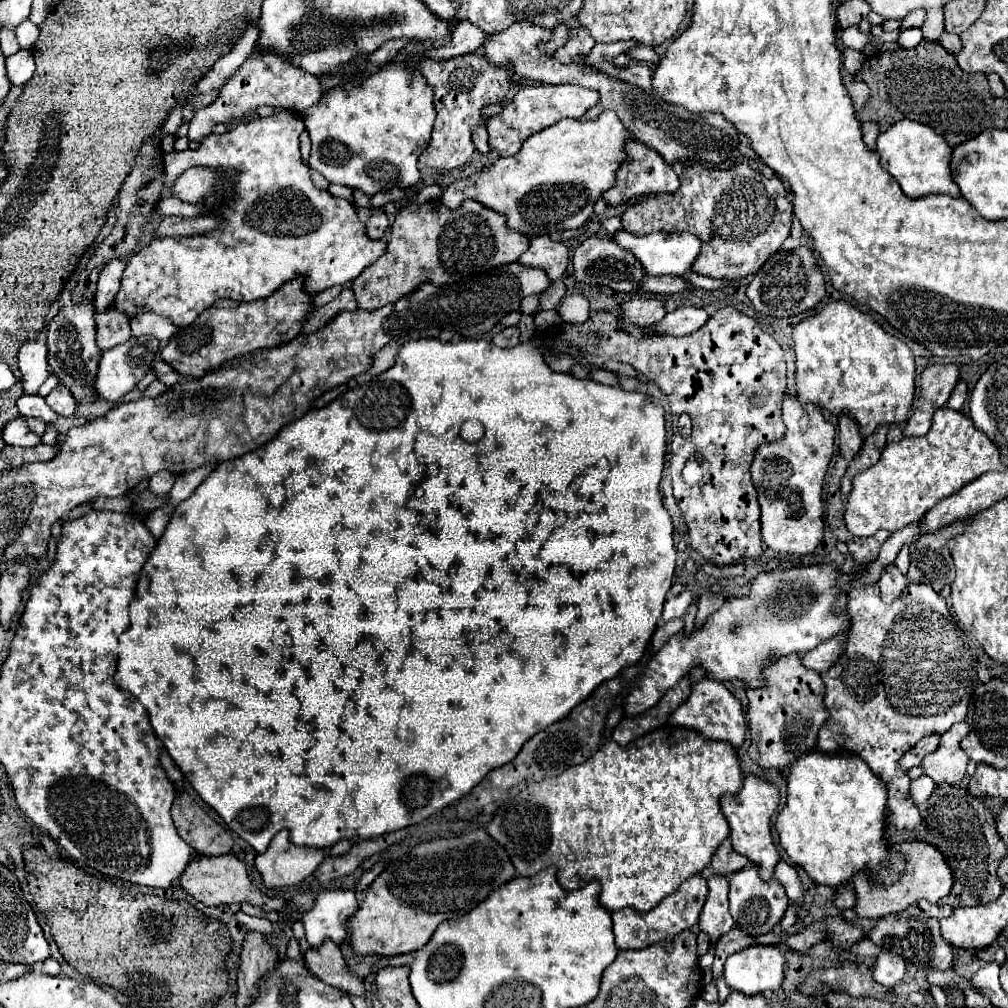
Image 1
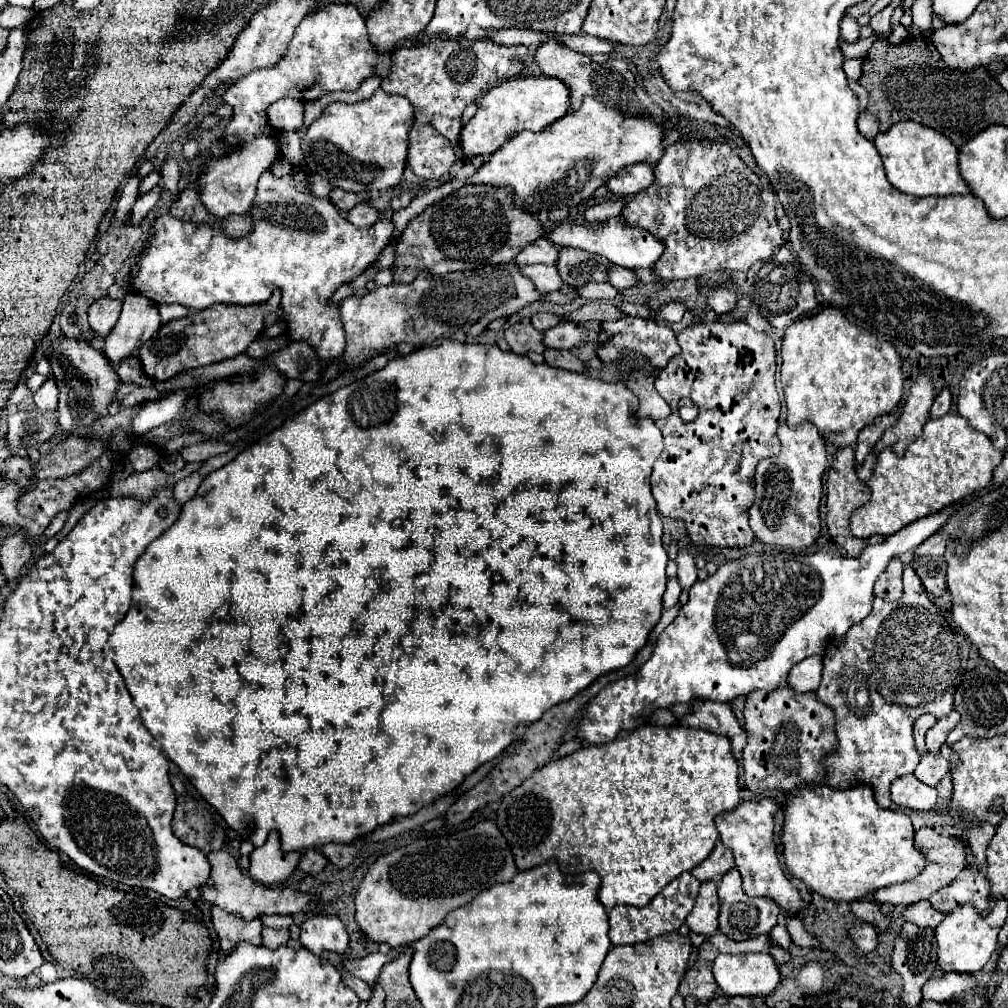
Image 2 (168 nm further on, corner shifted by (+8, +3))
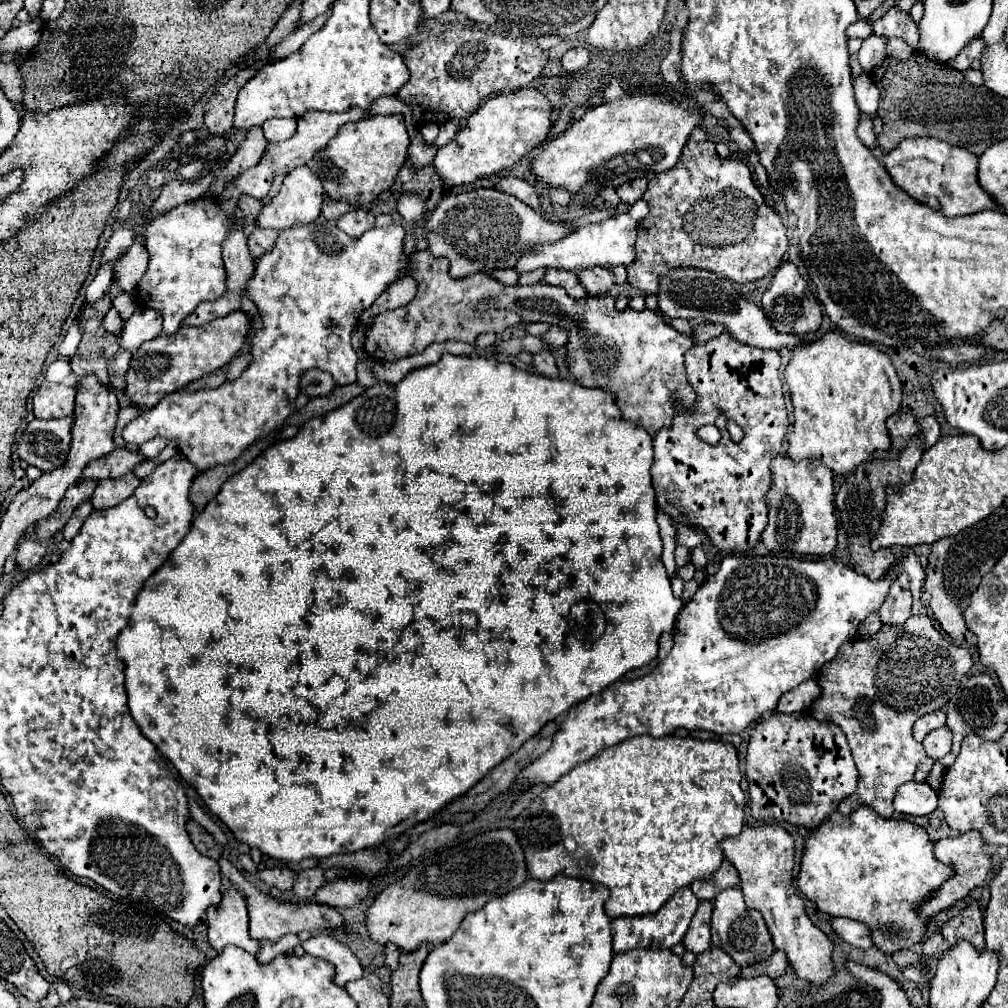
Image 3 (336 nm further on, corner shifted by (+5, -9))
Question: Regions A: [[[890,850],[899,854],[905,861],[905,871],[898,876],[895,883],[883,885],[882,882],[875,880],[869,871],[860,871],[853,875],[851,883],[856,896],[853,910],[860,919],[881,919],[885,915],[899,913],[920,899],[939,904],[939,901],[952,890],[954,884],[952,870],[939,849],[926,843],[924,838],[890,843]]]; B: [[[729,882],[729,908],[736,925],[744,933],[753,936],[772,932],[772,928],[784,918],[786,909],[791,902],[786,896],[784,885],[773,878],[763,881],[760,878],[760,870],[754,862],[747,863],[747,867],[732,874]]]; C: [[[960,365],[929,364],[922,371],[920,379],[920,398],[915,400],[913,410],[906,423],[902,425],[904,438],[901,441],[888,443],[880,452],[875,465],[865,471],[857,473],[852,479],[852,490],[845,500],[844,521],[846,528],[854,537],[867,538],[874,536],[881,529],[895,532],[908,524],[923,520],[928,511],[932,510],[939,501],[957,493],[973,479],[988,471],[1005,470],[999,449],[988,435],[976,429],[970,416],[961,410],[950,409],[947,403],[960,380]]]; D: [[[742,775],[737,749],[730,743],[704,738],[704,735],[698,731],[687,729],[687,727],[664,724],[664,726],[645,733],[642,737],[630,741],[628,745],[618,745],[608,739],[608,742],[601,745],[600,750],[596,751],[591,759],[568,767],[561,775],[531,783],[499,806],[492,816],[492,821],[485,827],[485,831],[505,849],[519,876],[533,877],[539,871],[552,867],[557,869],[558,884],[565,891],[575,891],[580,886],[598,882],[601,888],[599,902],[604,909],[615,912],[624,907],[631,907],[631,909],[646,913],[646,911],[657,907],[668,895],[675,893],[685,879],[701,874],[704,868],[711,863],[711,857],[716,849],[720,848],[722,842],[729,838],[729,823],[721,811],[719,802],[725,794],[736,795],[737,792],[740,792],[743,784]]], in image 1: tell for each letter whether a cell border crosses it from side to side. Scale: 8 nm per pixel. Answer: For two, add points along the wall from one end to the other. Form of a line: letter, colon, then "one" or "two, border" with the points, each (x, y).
A: one
B: one
C: two, border (946, 406), (940, 406), (932, 414), (929, 429), (923, 435), (904, 436)
D: one

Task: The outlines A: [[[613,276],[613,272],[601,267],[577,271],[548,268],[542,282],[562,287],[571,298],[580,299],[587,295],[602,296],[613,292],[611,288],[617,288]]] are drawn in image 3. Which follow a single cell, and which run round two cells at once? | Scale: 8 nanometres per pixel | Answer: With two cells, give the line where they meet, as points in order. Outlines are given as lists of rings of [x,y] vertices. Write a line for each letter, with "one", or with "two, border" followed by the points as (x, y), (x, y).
A: two, border (576, 271), (575, 274), (578, 277), (578, 281), (588, 294)

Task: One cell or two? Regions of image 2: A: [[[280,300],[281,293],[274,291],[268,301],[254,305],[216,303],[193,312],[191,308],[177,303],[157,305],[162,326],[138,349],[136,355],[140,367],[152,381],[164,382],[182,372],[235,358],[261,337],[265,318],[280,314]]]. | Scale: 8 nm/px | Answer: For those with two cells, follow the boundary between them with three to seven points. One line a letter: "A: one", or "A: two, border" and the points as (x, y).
A: two, border (192, 312), (183, 317), (170, 319), (162, 324)

